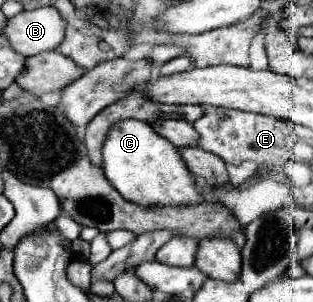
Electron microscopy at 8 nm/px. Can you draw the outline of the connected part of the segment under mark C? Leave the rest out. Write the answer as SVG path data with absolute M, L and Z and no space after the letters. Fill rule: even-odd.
M122 120L110 128L102 148L102 170L122 198L134 204L186 206L204 202L204 196L198 192L196 178L188 172L178 148L156 134L148 122Z

